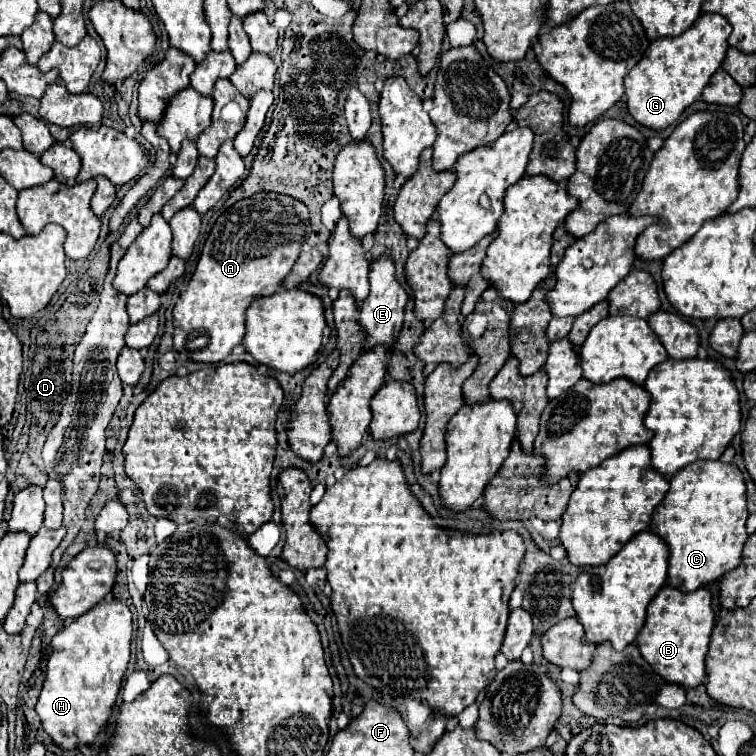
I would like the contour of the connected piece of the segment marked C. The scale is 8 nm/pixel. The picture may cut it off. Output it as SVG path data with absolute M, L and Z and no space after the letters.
M699 460L681 468L669 480L669 492L651 518L651 532L669 546L667 586L693 592L737 568L747 540L747 516L745 480L737 466L719 460Z

